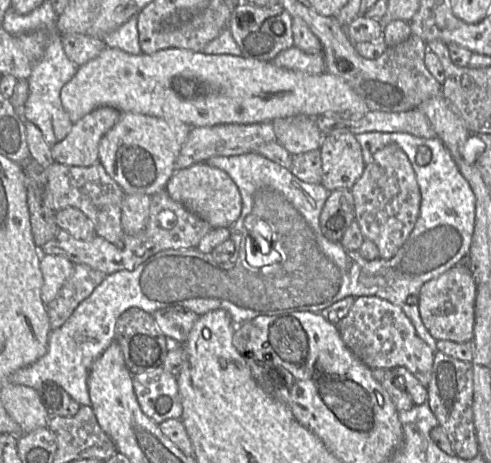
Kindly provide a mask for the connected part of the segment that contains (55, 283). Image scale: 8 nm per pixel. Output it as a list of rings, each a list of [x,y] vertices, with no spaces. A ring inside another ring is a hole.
[[[44,255],[41,257],[40,270],[43,276],[41,298],[47,306],[73,275],[74,264],[64,256]]]

